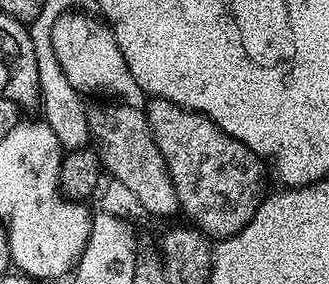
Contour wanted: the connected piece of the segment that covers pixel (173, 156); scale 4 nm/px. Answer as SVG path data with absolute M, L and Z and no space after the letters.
M158 97L152 98L150 102L146 104L145 110L147 112L147 124L151 130L151 135L155 139L157 149L161 149L161 157L169 169L169 175L173 181L173 187L177 193L179 208L182 211L182 214L187 214L188 217L192 219L190 222L212 240L218 241L220 239L229 239L231 236L237 234L237 232L245 226L252 217L254 217L255 211L259 208L260 203L262 203L265 198L265 190L263 191L263 167L265 171L264 160L251 152L243 143L238 143L236 139L229 137L209 117L199 115L196 111L185 111L182 107L178 107L177 104Z

